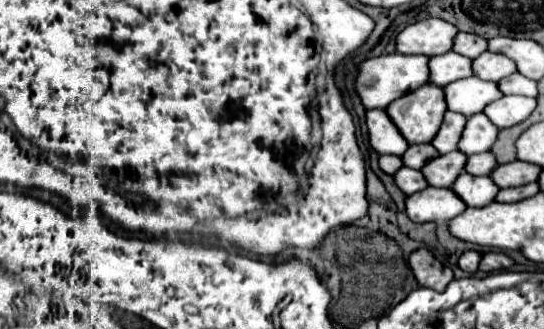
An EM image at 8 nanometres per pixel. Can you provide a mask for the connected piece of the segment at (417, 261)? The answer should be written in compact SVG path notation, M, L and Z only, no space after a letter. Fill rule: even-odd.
M416 250L410 254L408 264L418 280L420 286L444 292L446 286L452 282L454 274L450 268L442 266L428 250Z

